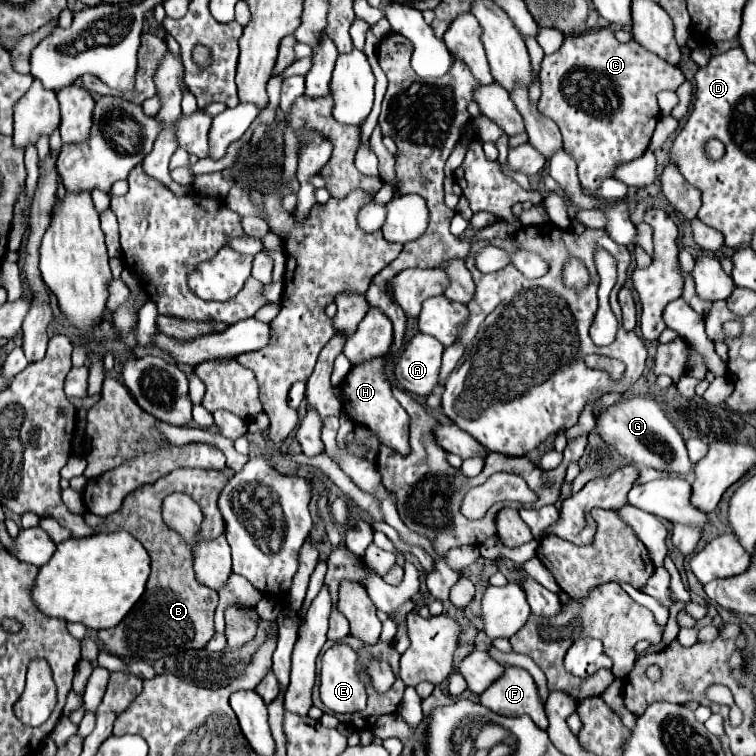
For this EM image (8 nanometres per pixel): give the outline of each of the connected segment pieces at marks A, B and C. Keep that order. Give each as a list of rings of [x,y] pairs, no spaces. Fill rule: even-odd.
[[[417,333],[395,365],[397,383],[417,395],[429,395],[439,381],[443,345],[431,335]]]
[[[177,469],[151,485],[143,485],[129,493],[123,499],[123,505],[117,513],[107,517],[97,517],[93,513],[85,513],[85,521],[97,533],[115,533],[127,531],[147,549],[151,557],[151,575],[147,581],[147,589],[137,601],[137,605],[129,611],[129,615],[115,627],[99,631],[97,637],[105,645],[105,649],[123,661],[137,659],[161,659],[165,655],[173,655],[185,649],[201,649],[213,637],[213,613],[217,609],[219,595],[209,587],[203,587],[195,581],[193,573],[193,557],[189,545],[171,531],[161,519],[161,503],[163,497],[181,491],[193,495],[193,499],[201,505],[205,513],[203,521],[203,537],[215,539],[223,533],[223,517],[217,507],[217,497],[227,477],[223,471],[205,471],[205,469]]]
[[[595,29],[579,35],[565,37],[561,49],[553,55],[545,55],[541,63],[541,99],[539,109],[543,115],[553,119],[563,135],[565,149],[575,155],[579,165],[581,185],[597,189],[617,163],[637,159],[649,147],[651,135],[659,119],[657,93],[663,89],[677,89],[685,81],[679,67],[669,65],[655,53],[649,53],[635,41],[619,43],[613,29]]]

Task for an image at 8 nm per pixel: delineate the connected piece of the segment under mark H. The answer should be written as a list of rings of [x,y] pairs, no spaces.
[[[383,357],[371,359],[359,367],[353,367],[345,379],[343,385],[343,397],[345,397],[345,413],[351,421],[357,421],[371,431],[375,431],[383,445],[393,447],[397,453],[407,455],[409,453],[409,417],[407,411],[399,405],[399,401],[393,397],[391,385],[387,383],[383,375]]]

